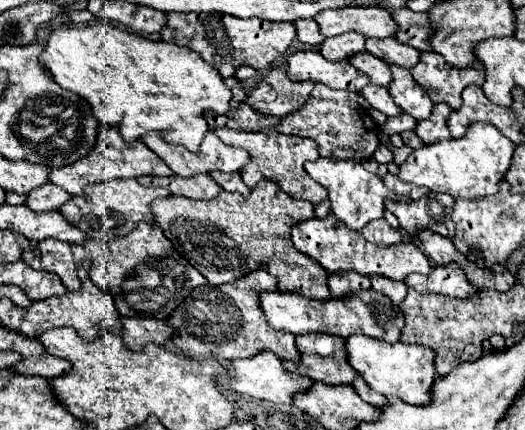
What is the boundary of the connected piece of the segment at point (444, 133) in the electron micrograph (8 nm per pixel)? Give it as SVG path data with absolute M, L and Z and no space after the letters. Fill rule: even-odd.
M434 104L432 114L426 120L418 120L414 132L426 144L432 144L432 142L438 142L438 140L448 140L450 132L448 132L448 126L446 126L446 118L450 116L450 112L452 112L452 108L448 108L448 104Z

